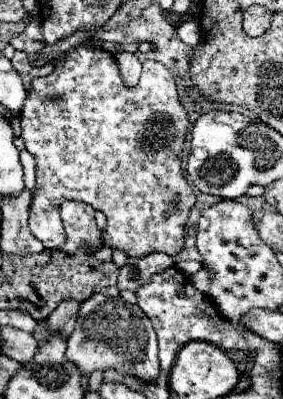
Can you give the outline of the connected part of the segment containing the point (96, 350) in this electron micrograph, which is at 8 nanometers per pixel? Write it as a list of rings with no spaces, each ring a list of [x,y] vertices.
[[[95,293],[79,309],[79,321],[67,339],[65,357],[77,365],[81,375],[91,375],[93,371],[117,369],[131,375],[143,383],[155,381],[159,375],[157,359],[157,337],[149,317],[137,307],[123,301],[123,297],[107,297]]]

